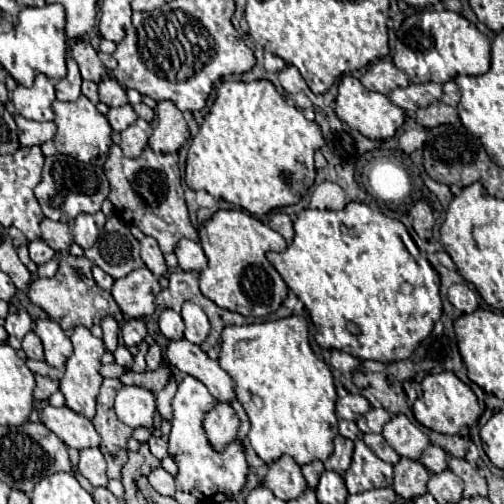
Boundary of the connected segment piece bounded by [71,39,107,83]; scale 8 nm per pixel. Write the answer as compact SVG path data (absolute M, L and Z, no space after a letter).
M79 39L79 41L71 47L71 55L73 55L73 59L77 61L77 65L79 65L79 69L81 69L81 77L83 77L83 79L99 83L99 81L107 75L107 69L105 69L103 63L99 61L97 51L91 47L89 41Z

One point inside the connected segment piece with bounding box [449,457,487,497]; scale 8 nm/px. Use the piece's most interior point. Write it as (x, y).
(475, 486)

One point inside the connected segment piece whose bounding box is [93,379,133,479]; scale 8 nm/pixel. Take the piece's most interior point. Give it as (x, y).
(114, 436)

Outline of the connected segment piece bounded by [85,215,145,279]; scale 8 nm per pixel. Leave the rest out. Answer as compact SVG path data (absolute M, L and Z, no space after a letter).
M117 215L107 219L99 239L93 243L93 247L85 249L85 257L113 279L121 279L133 269L145 265L139 255L139 241L131 235L129 225Z

